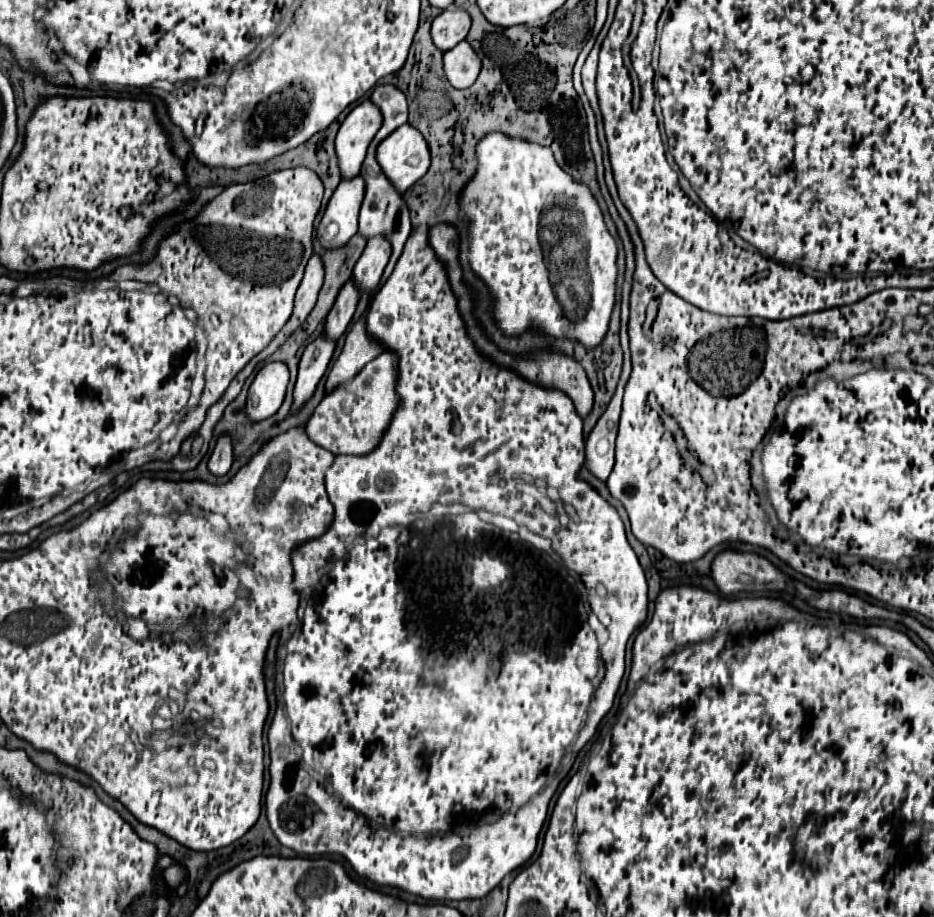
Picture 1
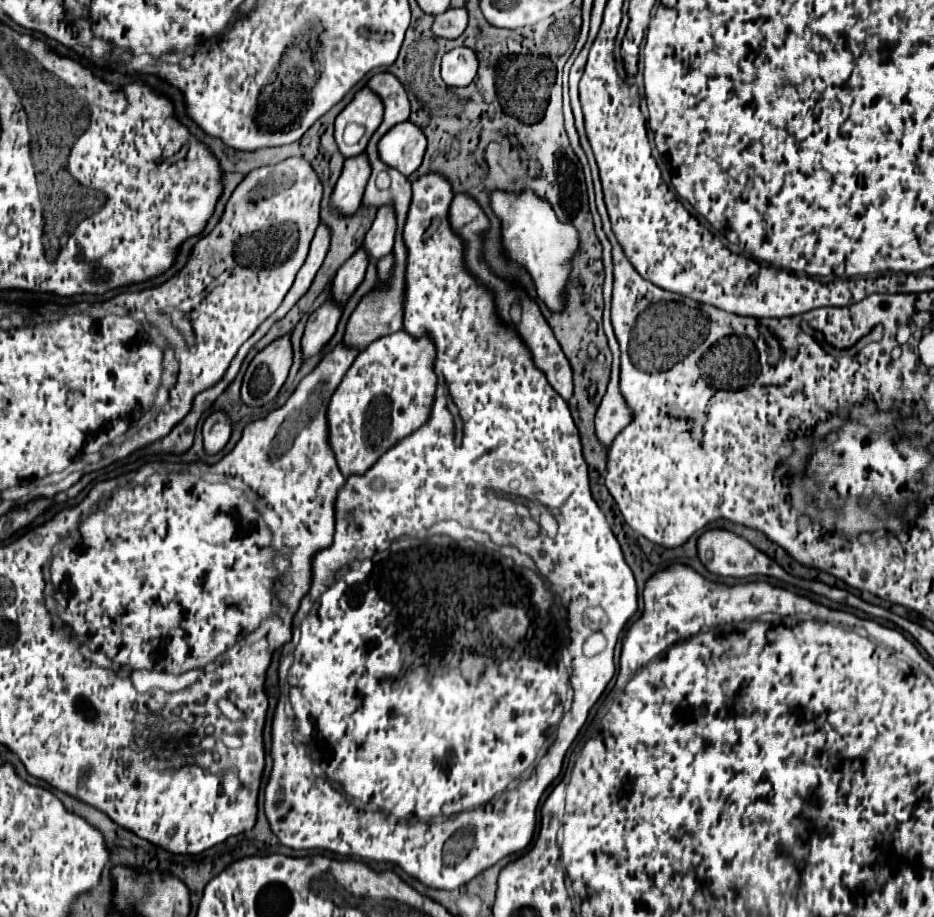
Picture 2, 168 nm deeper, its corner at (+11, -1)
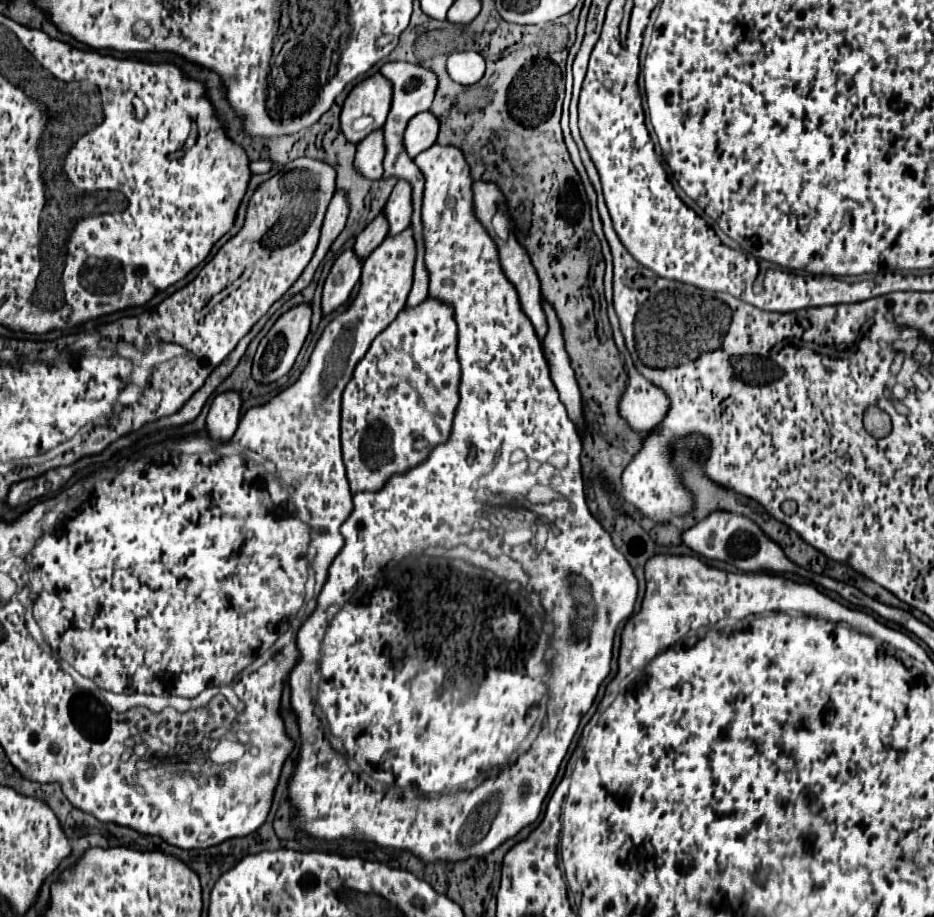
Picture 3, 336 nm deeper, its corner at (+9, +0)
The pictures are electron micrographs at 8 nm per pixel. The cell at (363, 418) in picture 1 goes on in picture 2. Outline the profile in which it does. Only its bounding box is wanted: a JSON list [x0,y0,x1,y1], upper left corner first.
[329,331,437,477]

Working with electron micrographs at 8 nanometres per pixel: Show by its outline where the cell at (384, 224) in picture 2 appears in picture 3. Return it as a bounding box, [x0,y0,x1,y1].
[383,180,411,236]

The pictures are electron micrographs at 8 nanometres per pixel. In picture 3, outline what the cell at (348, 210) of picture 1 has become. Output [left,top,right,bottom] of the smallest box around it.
[355,132,383,180]

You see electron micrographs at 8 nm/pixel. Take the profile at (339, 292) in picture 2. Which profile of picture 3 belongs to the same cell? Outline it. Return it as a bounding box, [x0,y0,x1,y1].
[353,214,387,260]

